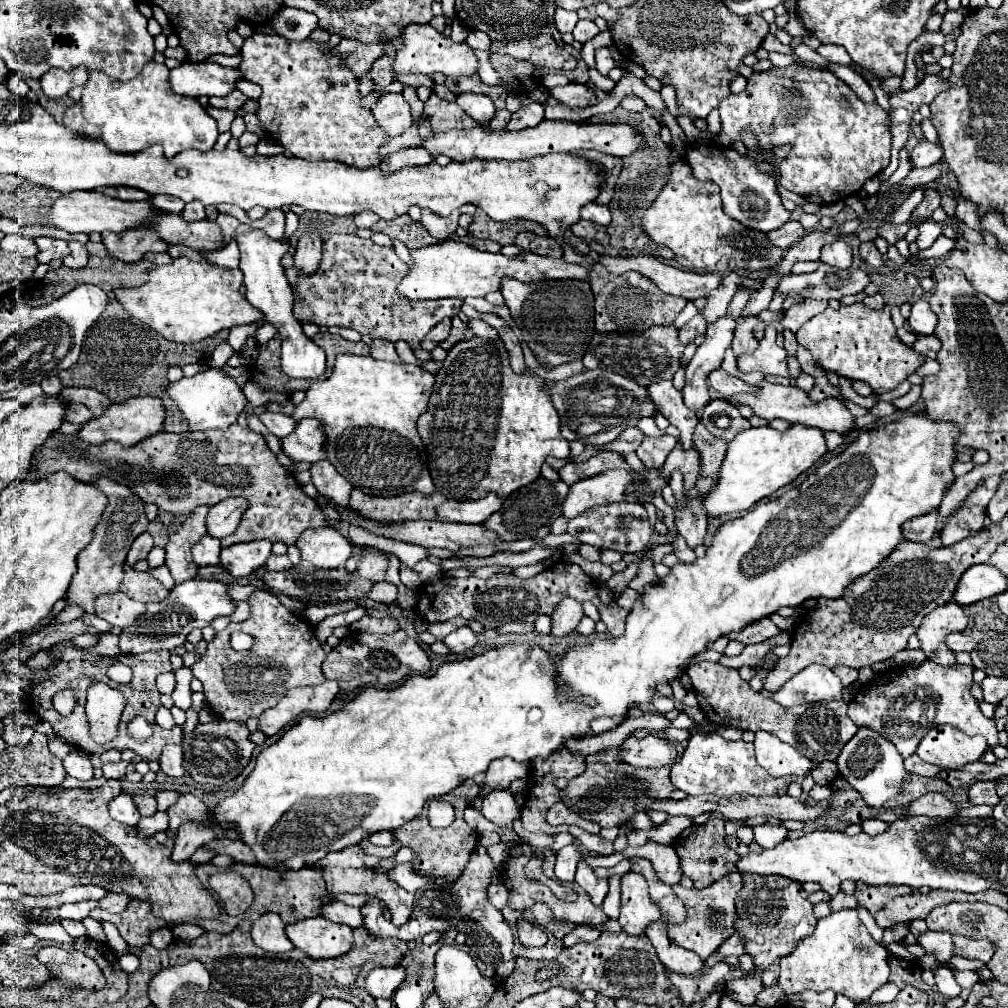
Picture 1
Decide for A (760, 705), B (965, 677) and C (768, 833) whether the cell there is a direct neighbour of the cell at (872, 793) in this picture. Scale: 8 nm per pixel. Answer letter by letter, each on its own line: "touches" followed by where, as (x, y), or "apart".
A: touches (846, 743)
B: touches (885, 739)
C: apart

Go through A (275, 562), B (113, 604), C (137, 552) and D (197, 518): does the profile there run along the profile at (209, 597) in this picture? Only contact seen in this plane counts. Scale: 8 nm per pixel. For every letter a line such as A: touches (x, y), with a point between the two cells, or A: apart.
A: apart
B: touches (131, 624)
C: apart
D: touches (186, 579)

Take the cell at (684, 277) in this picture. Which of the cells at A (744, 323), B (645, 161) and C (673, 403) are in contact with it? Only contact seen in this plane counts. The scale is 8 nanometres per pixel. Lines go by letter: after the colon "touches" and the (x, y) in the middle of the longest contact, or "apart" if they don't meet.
A: apart
B: touches (643, 252)
C: apart

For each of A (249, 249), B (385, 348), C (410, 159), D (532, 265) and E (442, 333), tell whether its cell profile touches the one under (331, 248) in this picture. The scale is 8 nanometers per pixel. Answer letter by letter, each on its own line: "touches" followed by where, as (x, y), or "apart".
A: touches (293, 298)
B: touches (384, 339)
C: apart
D: touches (423, 300)
E: touches (433, 327)

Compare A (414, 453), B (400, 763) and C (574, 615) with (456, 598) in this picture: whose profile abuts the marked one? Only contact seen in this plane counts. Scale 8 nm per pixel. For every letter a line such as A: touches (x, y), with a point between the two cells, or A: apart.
A: apart
B: touches (624, 627)
C: touches (563, 599)

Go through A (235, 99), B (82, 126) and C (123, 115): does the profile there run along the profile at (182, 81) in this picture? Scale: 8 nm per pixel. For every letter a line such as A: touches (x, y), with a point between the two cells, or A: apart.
A: touches (222, 95)
B: apart
C: touches (175, 92)

